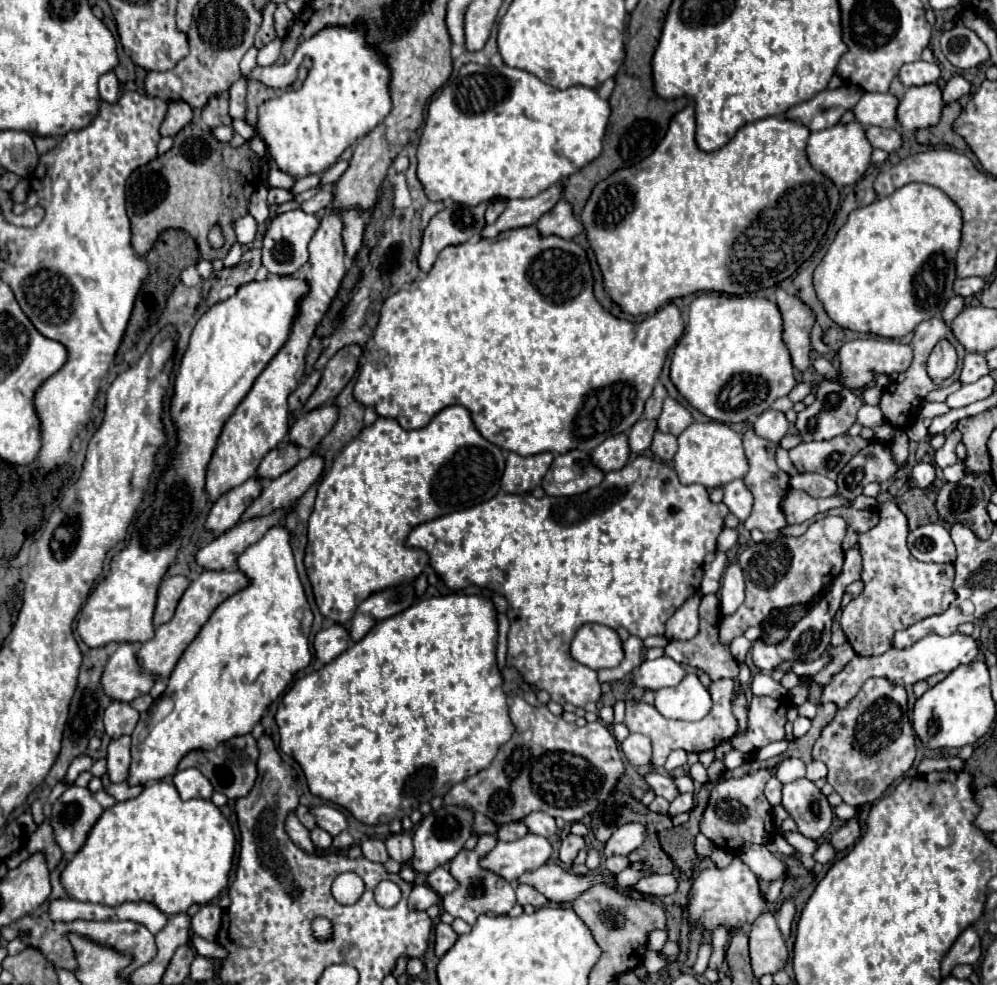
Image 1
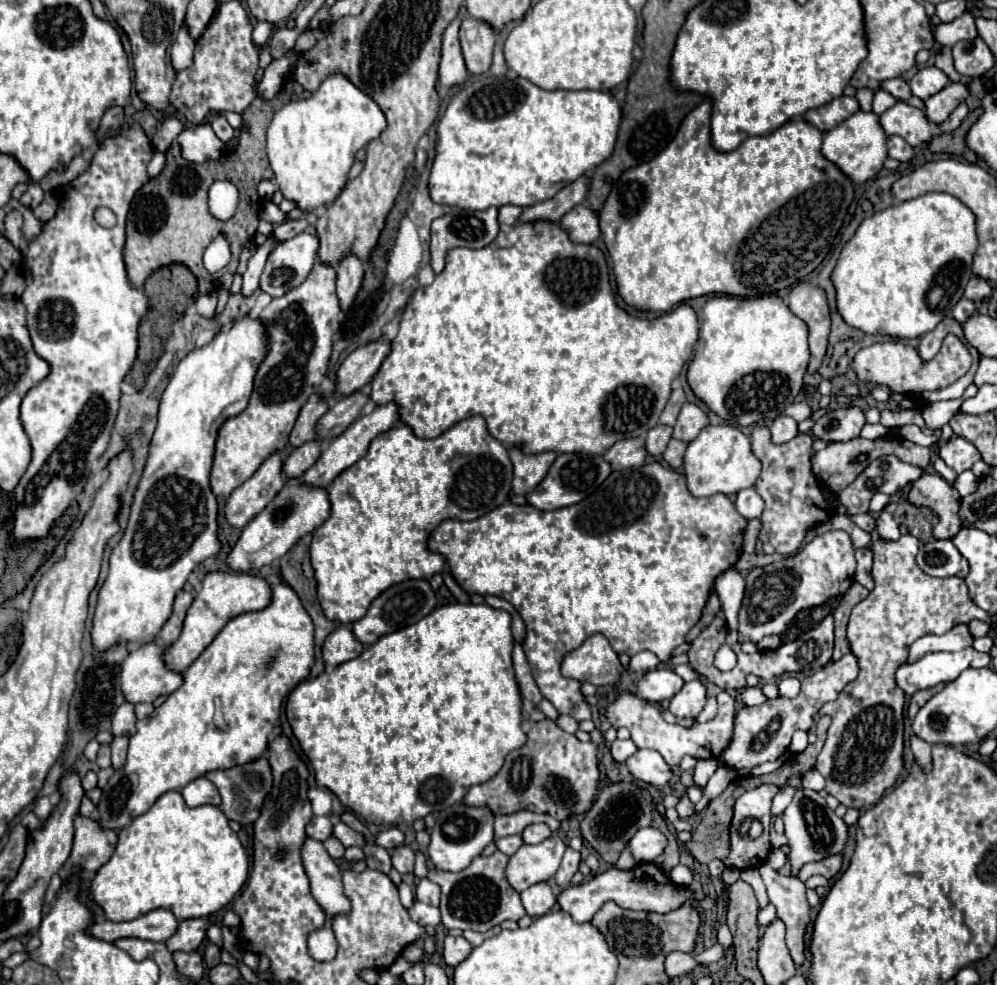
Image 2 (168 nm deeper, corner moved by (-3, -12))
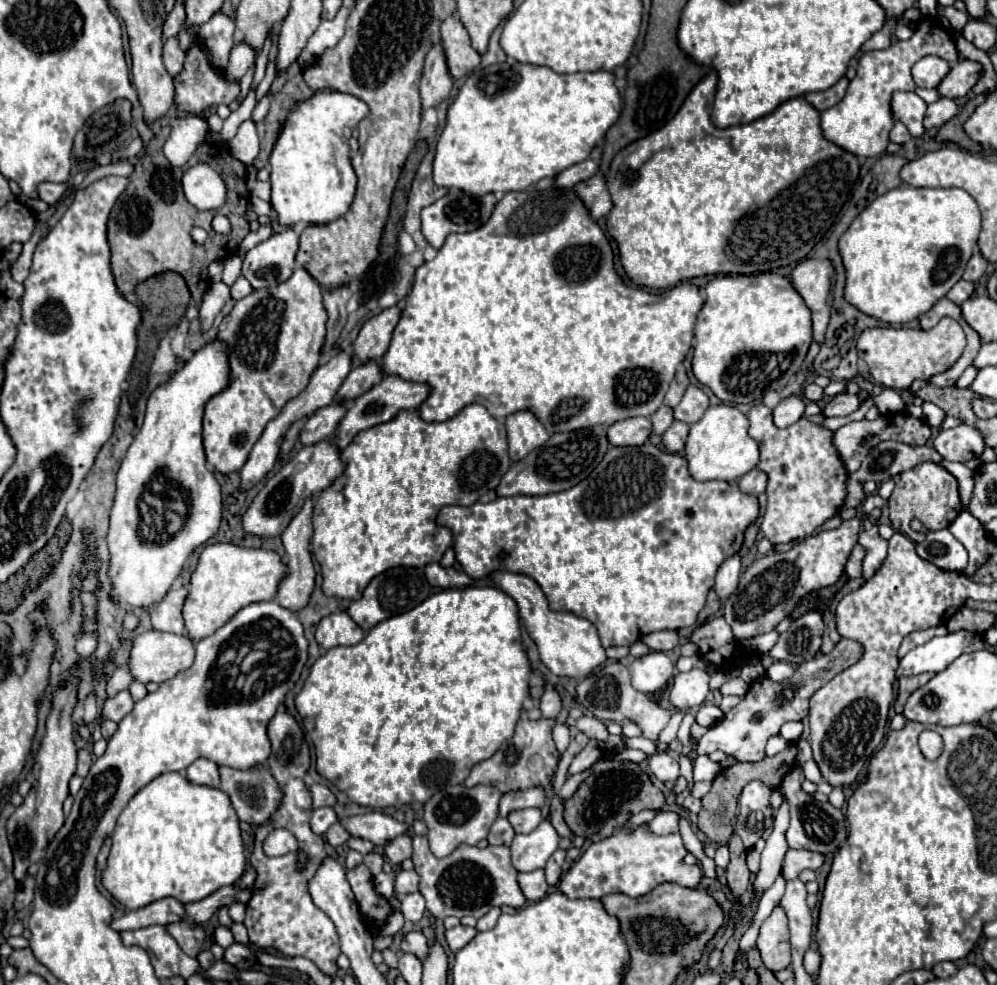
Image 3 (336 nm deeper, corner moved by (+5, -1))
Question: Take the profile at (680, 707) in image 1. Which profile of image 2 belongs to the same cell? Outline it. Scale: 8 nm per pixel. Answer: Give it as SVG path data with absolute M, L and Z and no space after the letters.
M693 680L693 682L687 682L671 700L669 704L669 712L673 712L675 716L679 718L695 718L703 706L705 706L705 700L707 700L707 690L703 686L701 680Z

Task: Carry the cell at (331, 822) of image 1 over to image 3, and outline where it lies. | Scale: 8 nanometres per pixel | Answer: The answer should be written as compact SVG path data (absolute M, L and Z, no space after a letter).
M365 813L365 815L355 815L355 817L345 817L339 819L339 823L343 825L343 829L353 835L353 837L361 837L367 839L371 843L375 843L377 847L389 843L391 839L403 835L407 831L407 823L401 823L397 819L393 819L391 815L385 813Z

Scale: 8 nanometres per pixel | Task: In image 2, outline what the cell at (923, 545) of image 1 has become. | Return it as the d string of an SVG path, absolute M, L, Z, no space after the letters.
M931 540L929 544L921 546L917 564L929 576L965 578L969 574L969 562L961 556L951 540Z

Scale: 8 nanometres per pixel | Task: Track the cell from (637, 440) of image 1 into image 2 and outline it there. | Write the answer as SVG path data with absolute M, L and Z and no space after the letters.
M657 424L653 430L649 430L647 434L647 452L651 456L659 456L663 454L663 450L667 448L667 442L671 440L673 436L673 428L671 426L663 426L663 424Z

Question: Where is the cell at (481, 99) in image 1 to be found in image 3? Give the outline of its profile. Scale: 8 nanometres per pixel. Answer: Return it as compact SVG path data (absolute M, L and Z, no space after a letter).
M497 63L485 69L475 69L467 81L461 85L455 101L447 109L447 123L445 129L437 141L437 151L435 151L435 161L433 161L433 181L439 187L455 187L459 191L471 193L471 195L487 195L487 193L509 193L509 191L525 191L529 185L545 179L545 177L555 177L559 171L565 171L567 167L581 163L583 159L589 157L591 149L605 137L609 127L617 121L621 113L621 95L615 87L615 77L609 71L593 71L593 73L571 73L571 75L559 75L551 71L549 67L535 67L535 65L523 65L523 63Z

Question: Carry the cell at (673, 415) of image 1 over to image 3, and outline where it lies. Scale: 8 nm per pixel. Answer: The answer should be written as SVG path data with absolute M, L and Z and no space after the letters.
M689 385L683 399L681 399L681 403L673 409L673 413L675 413L677 421L685 421L685 423L693 425L703 417L707 407L709 407L707 395L699 387Z

